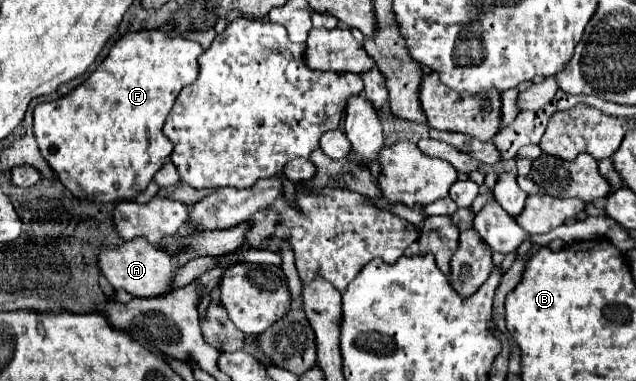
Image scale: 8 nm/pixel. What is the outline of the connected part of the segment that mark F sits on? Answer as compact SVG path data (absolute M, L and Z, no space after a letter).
M162 31L126 33L80 87L58 101L40 103L34 109L34 137L40 153L74 197L96 203L134 201L148 187L154 173L172 153L172 143L162 133L162 127L178 93L196 81L202 51L200 43L182 37L168 39Z

